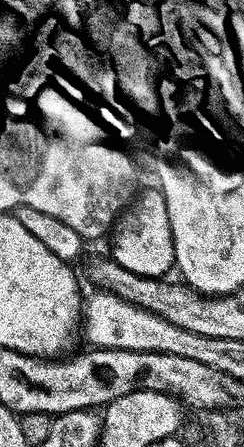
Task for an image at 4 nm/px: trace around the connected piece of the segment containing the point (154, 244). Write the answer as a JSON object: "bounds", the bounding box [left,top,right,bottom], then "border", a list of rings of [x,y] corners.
{"bounds":[110,187,175,280],"border":[[[154,187],[144,191],[140,198],[121,215],[117,221],[110,239],[112,251],[110,256],[120,267],[140,278],[162,280],[175,269],[175,244],[173,228],[170,224],[169,209],[166,205],[165,194]]]}

